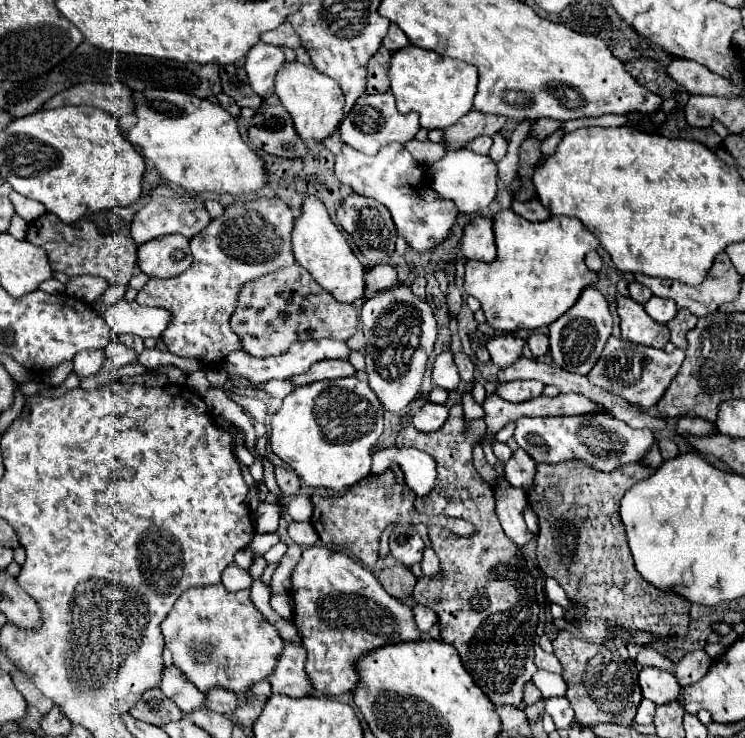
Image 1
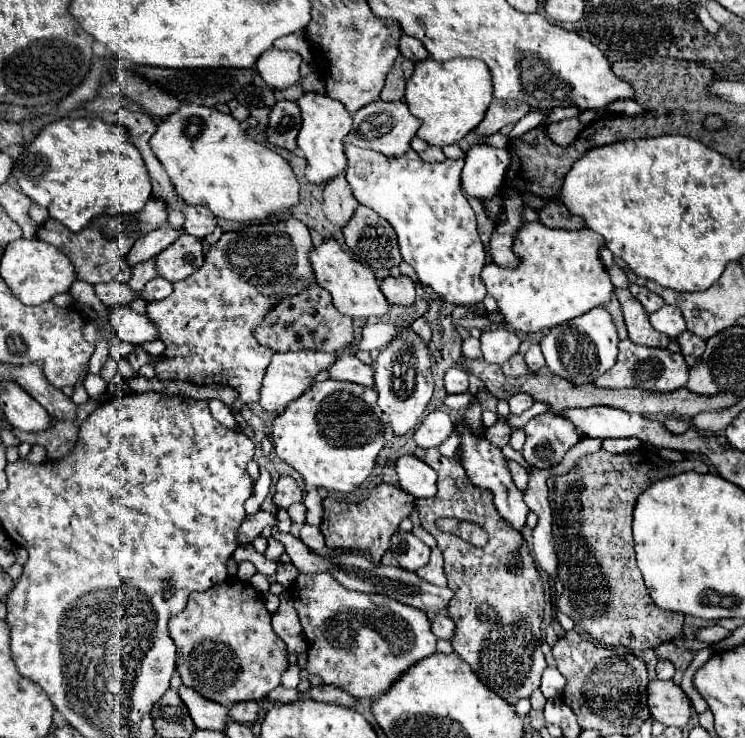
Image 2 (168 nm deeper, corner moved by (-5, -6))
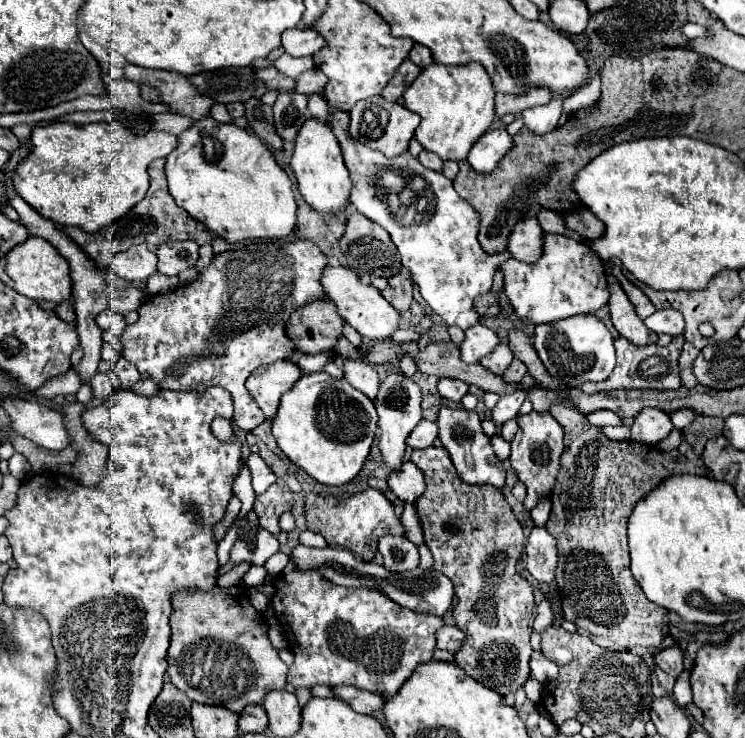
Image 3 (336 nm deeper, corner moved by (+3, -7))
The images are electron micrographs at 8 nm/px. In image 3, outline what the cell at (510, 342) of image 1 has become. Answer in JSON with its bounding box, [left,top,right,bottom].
[460,324,500,364]

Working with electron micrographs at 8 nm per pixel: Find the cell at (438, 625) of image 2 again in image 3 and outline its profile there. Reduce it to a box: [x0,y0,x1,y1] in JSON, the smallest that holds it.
[436,624,464,652]

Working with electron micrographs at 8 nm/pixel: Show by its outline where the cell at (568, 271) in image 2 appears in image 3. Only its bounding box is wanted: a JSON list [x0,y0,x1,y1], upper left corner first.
[498,234,608,324]

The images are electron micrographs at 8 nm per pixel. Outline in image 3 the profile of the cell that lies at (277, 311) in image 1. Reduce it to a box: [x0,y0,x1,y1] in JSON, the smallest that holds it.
[286,300,344,354]

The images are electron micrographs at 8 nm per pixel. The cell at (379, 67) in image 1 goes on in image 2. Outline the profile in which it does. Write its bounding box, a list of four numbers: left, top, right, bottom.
[380,55,414,101]

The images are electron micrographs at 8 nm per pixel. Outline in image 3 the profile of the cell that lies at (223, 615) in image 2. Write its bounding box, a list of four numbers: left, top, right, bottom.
[168,586,288,712]

